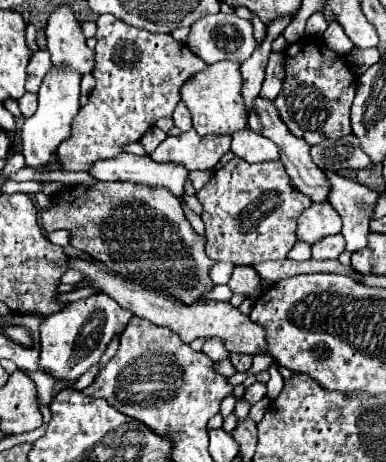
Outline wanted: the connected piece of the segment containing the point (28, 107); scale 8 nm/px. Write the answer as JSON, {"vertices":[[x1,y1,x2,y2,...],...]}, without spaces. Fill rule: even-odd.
{"vertices":[[24,93,18,101,20,105,20,111,24,117,32,117,36,113,36,107,38,107,38,101,36,101,36,95,34,93]]}

